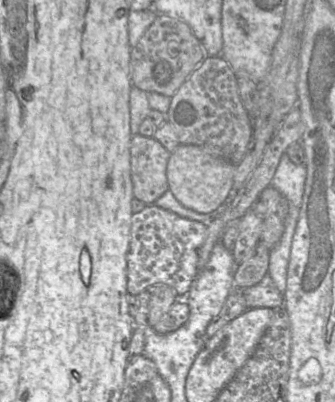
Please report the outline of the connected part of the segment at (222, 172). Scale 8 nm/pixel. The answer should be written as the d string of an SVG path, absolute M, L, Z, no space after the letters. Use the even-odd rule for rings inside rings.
M179 144L170 153L167 164L169 190L184 207L210 214L228 198L234 182L235 167L236 165L213 156L200 146Z

